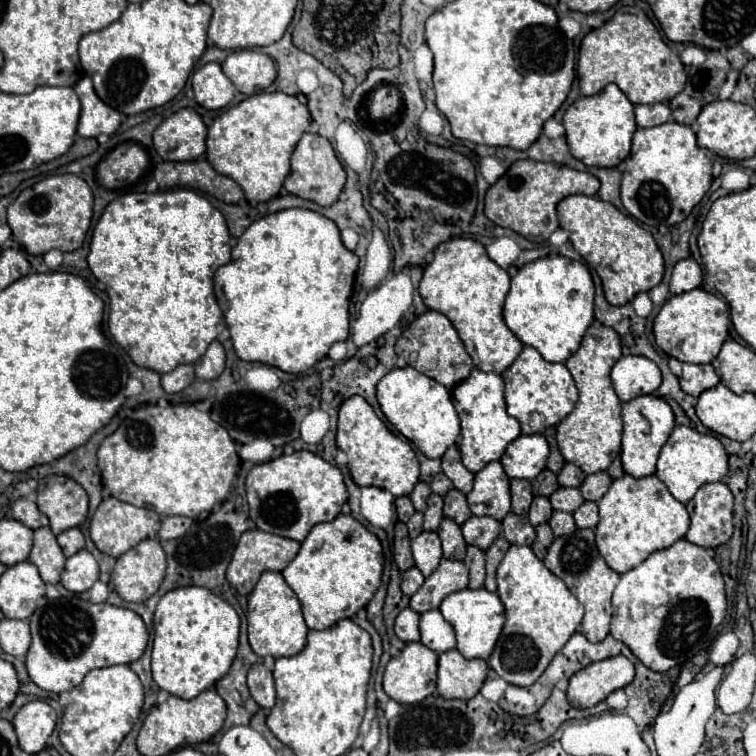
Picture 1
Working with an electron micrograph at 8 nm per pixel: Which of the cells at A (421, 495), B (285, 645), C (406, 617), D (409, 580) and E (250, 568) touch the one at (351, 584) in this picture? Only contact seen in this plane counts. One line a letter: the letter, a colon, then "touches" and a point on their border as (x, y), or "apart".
A: apart
B: touches (297, 598)
C: apart
D: apart
E: touches (293, 557)

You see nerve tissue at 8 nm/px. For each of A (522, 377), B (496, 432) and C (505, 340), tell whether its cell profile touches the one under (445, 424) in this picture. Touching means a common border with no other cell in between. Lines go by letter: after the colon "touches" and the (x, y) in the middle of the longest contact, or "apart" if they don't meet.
A: apart
B: touches (457, 414)
C: apart

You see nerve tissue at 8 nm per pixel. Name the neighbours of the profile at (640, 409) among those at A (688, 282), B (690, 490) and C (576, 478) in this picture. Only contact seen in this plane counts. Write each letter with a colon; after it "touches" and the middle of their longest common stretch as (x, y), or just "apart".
A: apart
B: touches (661, 448)
C: apart

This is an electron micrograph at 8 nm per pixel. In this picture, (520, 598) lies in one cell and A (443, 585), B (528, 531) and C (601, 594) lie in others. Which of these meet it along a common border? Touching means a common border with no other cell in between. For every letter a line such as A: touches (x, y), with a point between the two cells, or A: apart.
A: apart
B: touches (520, 545)
C: touches (568, 589)

